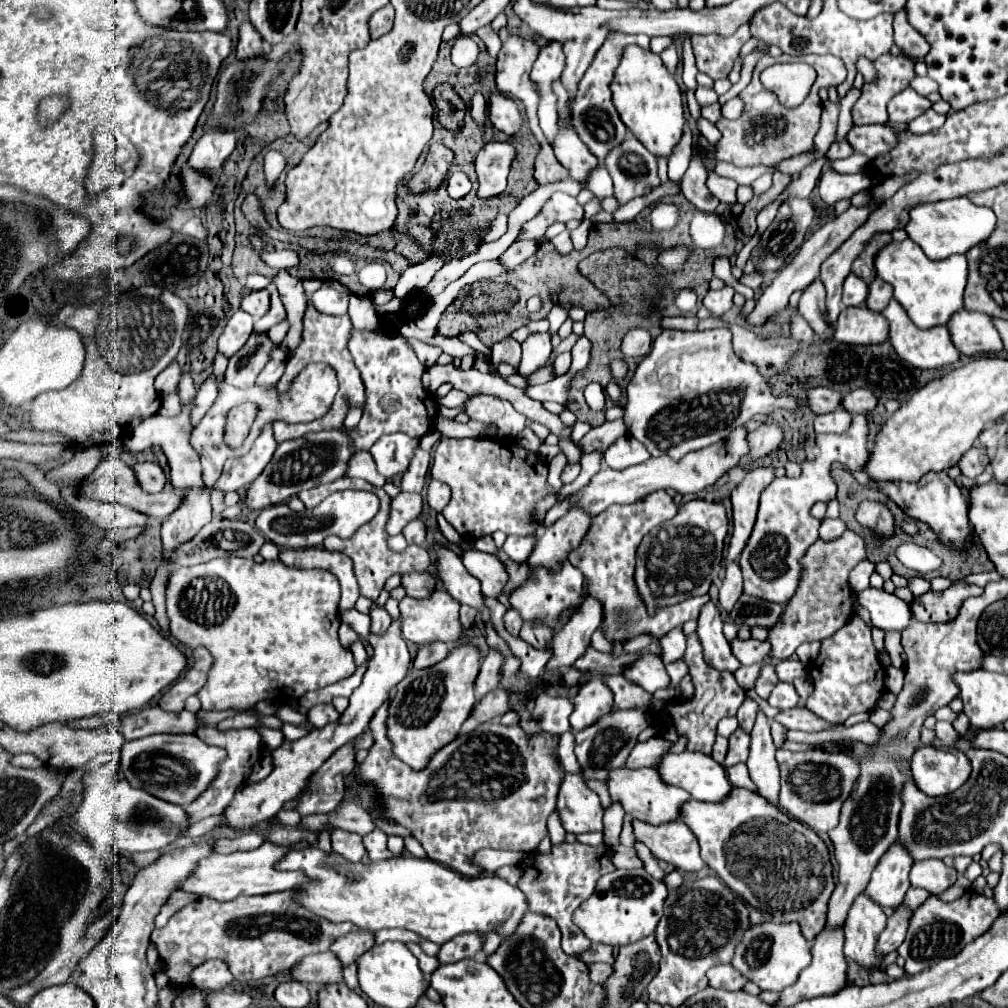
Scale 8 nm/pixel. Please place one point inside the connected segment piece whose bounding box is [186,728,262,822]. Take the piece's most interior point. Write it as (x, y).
(242, 746)

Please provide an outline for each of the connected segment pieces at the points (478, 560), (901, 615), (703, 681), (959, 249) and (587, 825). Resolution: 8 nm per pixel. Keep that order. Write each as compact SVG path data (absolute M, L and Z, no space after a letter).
M470 548L462 552L462 564L474 578L480 580L484 596L496 598L502 592L504 584L508 582L506 566L494 554L486 554L486 552Z
M868 588L858 594L858 600L864 608L868 608L872 616L872 624L878 626L880 630L902 632L904 628L908 628L912 620L910 604L884 590Z
M698 634L686 636L684 662L688 664L688 676L692 678L692 686L694 686L692 698L670 700L662 710L654 710L652 718L656 718L654 724L658 724L660 728L666 726L666 722L668 722L678 730L678 736L686 736L688 738L686 750L698 750L698 752L710 754L714 738L716 738L718 720L722 720L726 716L736 716L736 710L744 702L744 690L738 686L732 672L720 672L704 662L702 644L700 644Z
M966 196L944 200L944 202L932 202L932 204L920 204L910 210L910 222L906 224L908 236L924 250L924 254L930 260L944 260L952 254L966 254L976 244L984 242L996 226L996 216L990 208L972 204Z
M566 774L560 784L558 810L566 832L602 832L602 806L596 792L592 792L580 776Z

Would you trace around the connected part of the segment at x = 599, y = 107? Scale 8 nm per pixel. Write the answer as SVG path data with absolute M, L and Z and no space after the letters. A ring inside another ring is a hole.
M610 32L610 36L606 38L604 46L596 52L590 68L586 70L584 80L578 86L578 98L572 104L574 126L576 126L582 142L590 148L590 152L598 160L604 160L608 150L612 150L612 146L618 146L626 138L626 126L620 120L620 116L616 114L616 108L612 104L610 82L612 82L612 74L616 70L616 62L620 62L620 50L624 50L624 46L628 46L628 44L650 46L650 38L646 34L628 36L628 34L620 34L620 32Z

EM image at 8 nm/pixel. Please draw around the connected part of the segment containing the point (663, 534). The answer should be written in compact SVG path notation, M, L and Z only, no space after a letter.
M690 500L678 508L674 518L656 526L650 534L644 536L644 542L638 548L634 582L650 616L658 608L684 602L692 596L708 594L710 584L718 578L722 568L726 532L728 518L722 504Z

